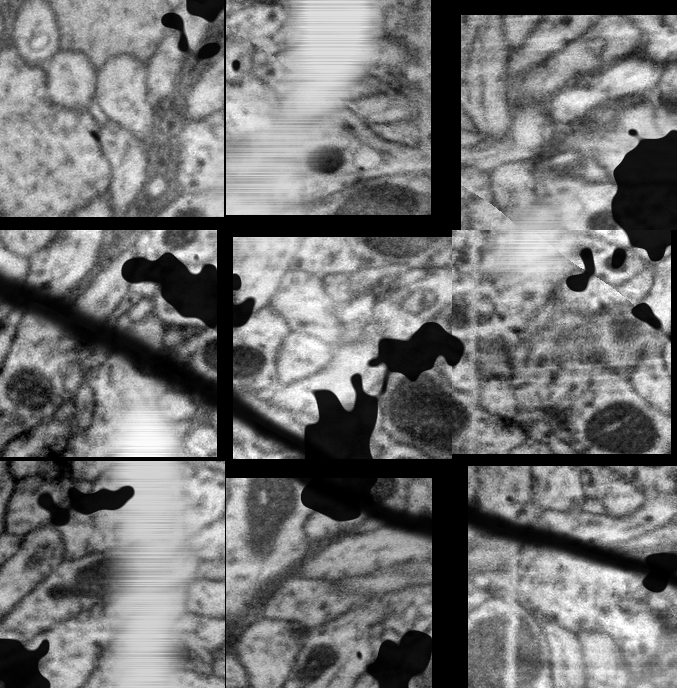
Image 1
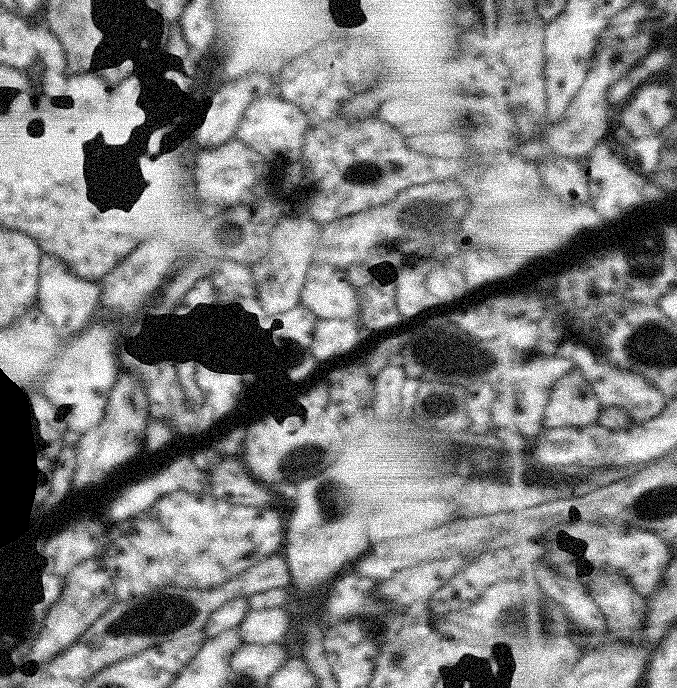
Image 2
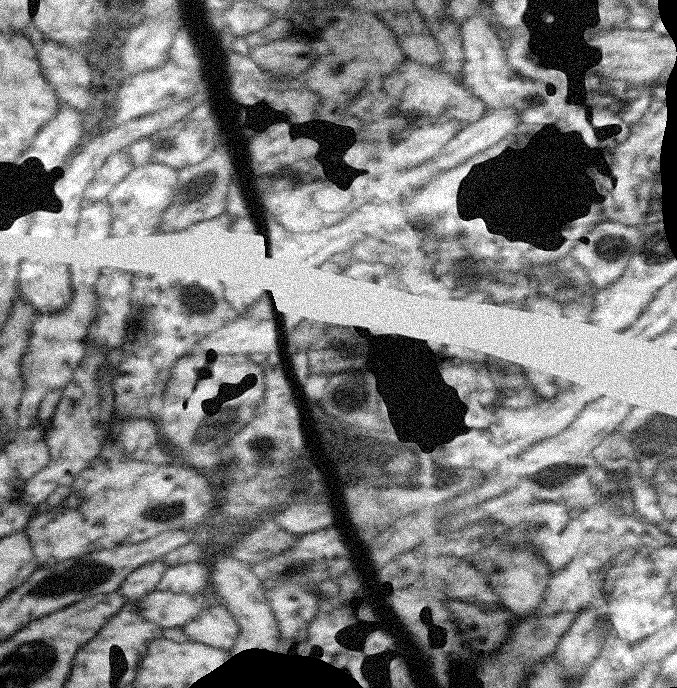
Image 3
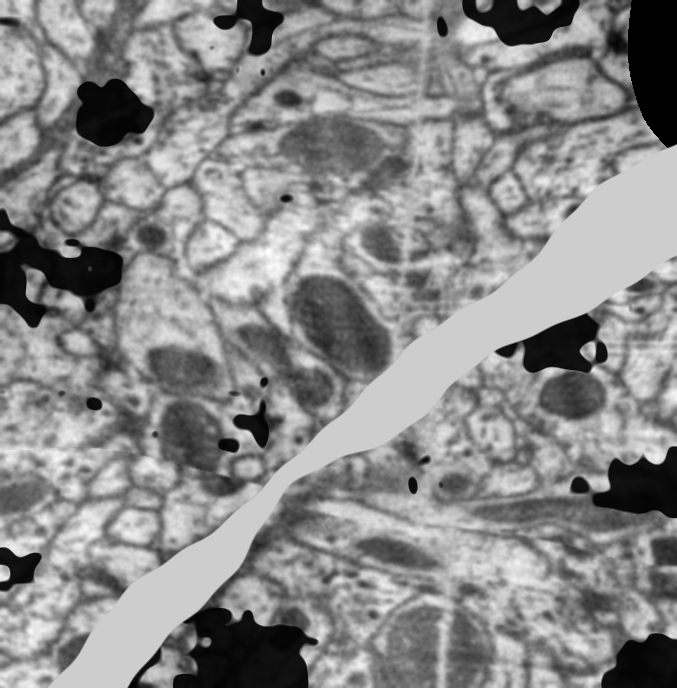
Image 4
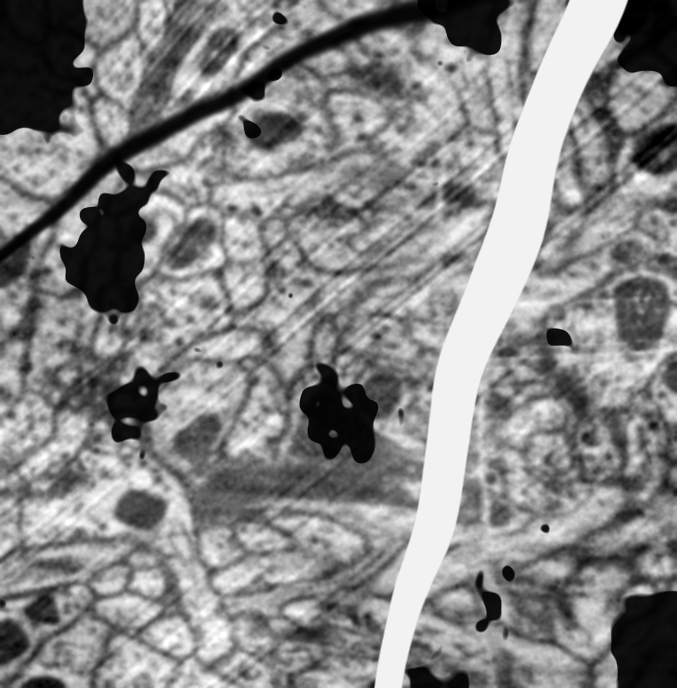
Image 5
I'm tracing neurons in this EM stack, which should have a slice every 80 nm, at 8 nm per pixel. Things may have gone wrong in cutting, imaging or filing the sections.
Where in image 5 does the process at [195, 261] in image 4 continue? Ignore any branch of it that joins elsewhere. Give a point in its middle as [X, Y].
[246, 285]

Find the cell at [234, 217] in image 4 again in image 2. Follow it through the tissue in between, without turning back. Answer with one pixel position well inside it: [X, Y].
[326, 292]

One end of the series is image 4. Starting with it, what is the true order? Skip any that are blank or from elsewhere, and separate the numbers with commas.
4, 1, 2, 3, 5

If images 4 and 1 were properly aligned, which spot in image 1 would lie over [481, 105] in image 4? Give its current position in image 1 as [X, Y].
[523, 162]

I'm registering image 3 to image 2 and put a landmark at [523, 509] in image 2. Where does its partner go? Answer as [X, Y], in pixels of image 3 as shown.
[431, 510]

